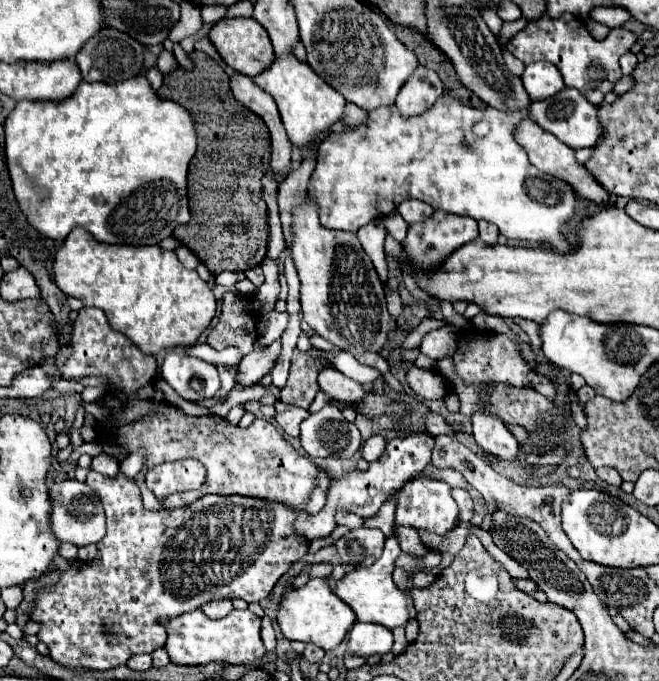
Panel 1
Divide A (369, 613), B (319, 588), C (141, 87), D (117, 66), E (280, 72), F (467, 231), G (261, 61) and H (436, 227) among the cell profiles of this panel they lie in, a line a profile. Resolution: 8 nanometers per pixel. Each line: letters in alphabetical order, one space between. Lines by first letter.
A
B
C
D
E
F H
G

